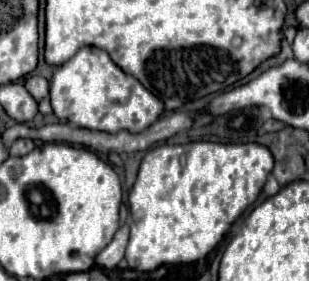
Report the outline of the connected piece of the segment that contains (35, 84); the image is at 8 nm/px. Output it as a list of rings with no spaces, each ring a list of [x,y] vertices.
[[[29,74],[29,76],[25,76],[25,82],[23,82],[23,84],[25,84],[27,92],[29,92],[37,102],[49,94],[49,82],[47,82],[43,76]]]

